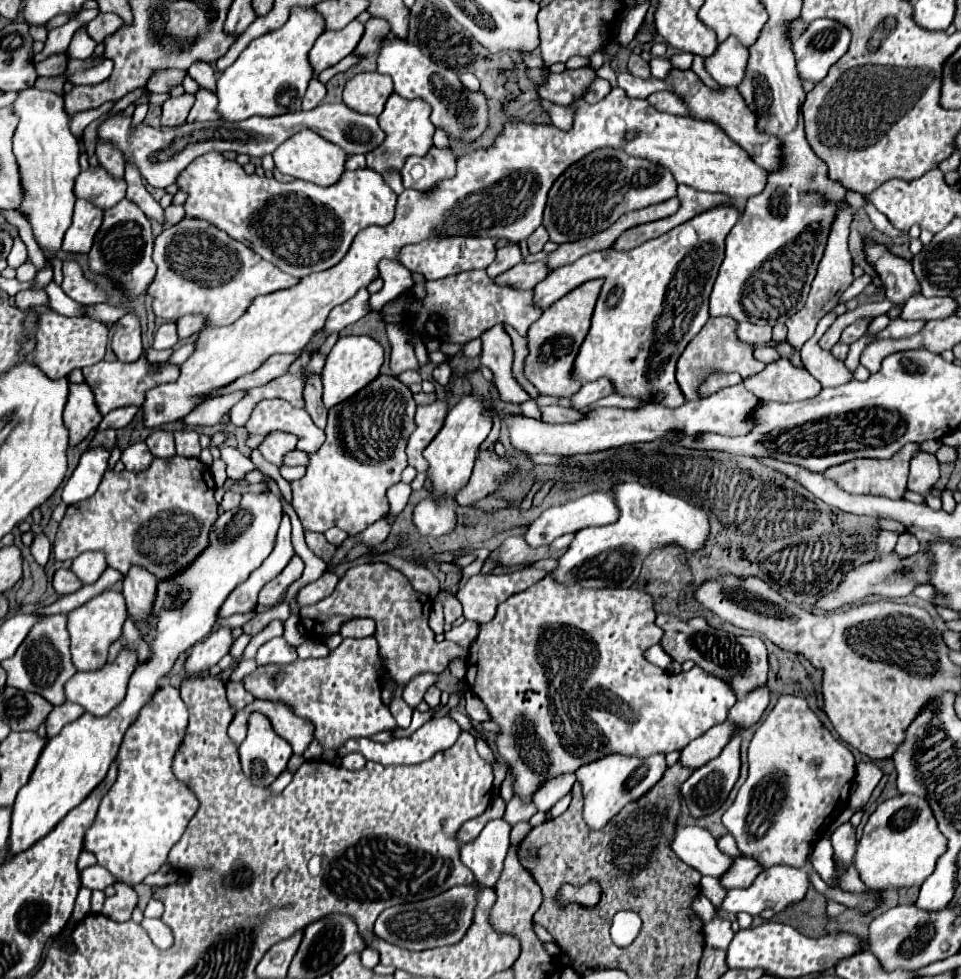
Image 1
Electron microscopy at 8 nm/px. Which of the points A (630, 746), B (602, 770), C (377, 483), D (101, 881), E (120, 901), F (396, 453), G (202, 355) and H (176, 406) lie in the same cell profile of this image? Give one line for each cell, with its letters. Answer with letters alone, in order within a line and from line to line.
A
B
C F
D
E
G H

